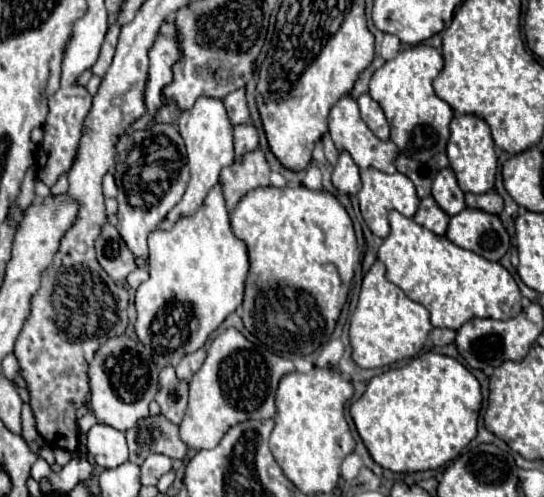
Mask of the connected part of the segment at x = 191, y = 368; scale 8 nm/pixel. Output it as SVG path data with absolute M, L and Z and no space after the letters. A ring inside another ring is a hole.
M198 350L190 356L184 356L182 362L176 366L176 374L180 380L190 382L190 378L196 374L196 370L202 366L202 362L206 360L206 350Z

